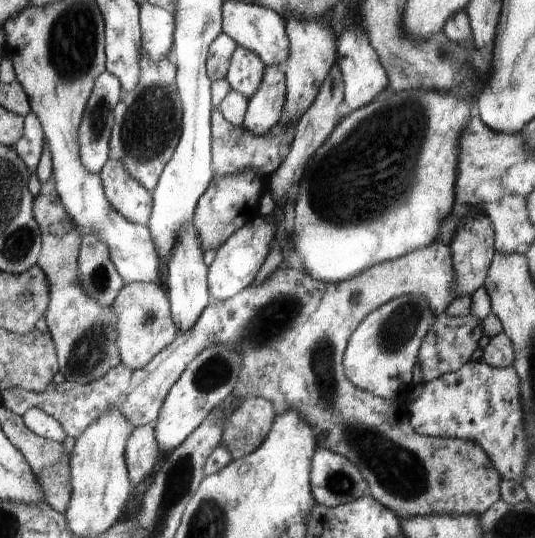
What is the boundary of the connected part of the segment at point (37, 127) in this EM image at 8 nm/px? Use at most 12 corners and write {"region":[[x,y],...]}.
{"region":[[39,115],[26,117],[17,151],[35,173],[45,153],[47,135]]}

